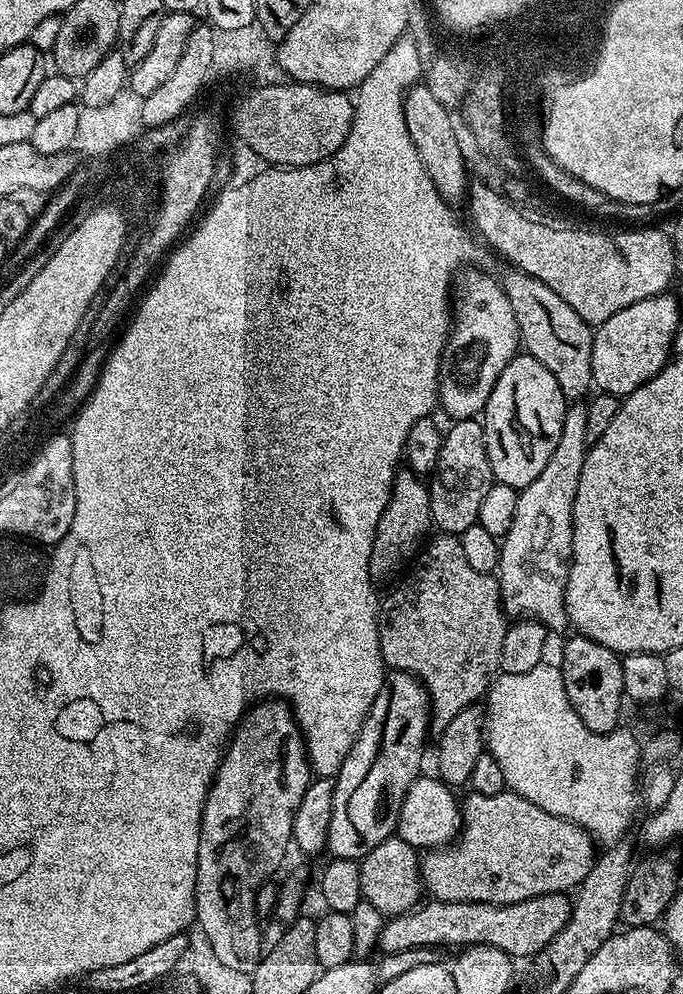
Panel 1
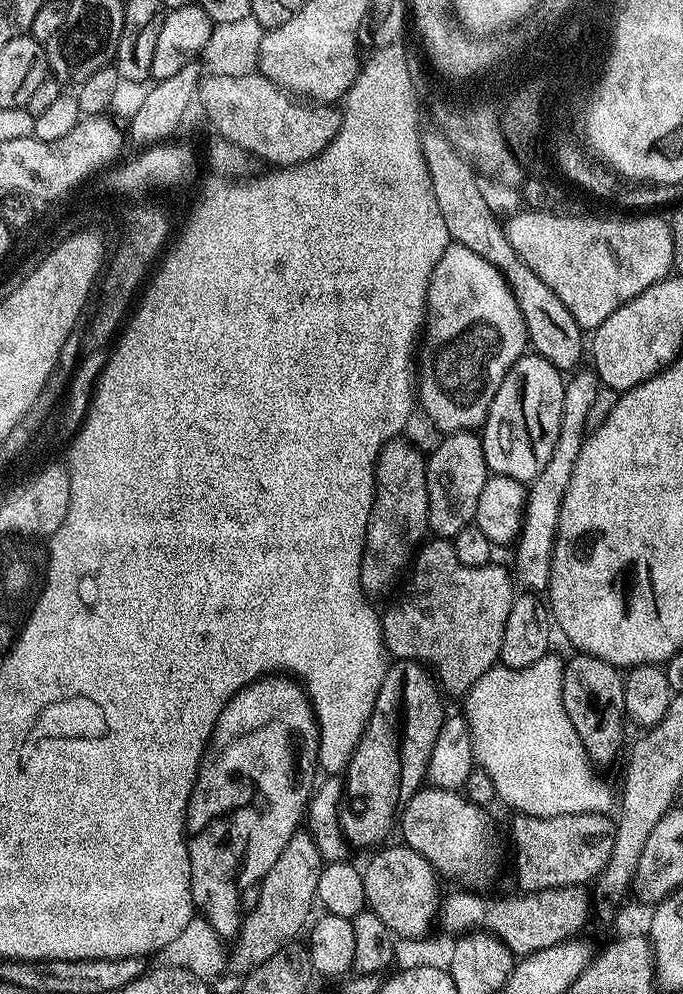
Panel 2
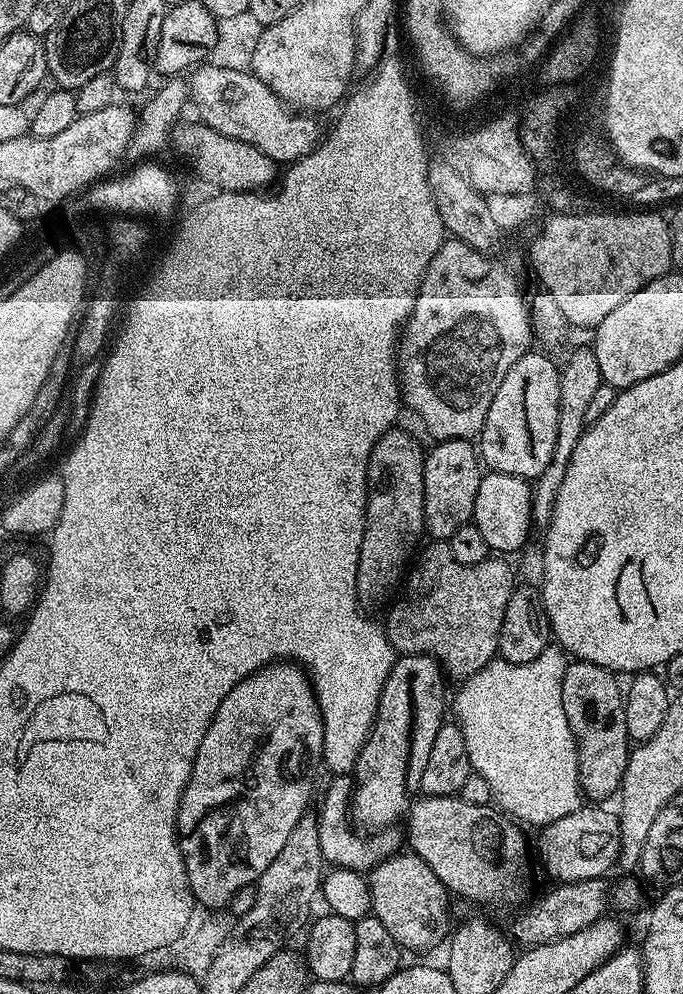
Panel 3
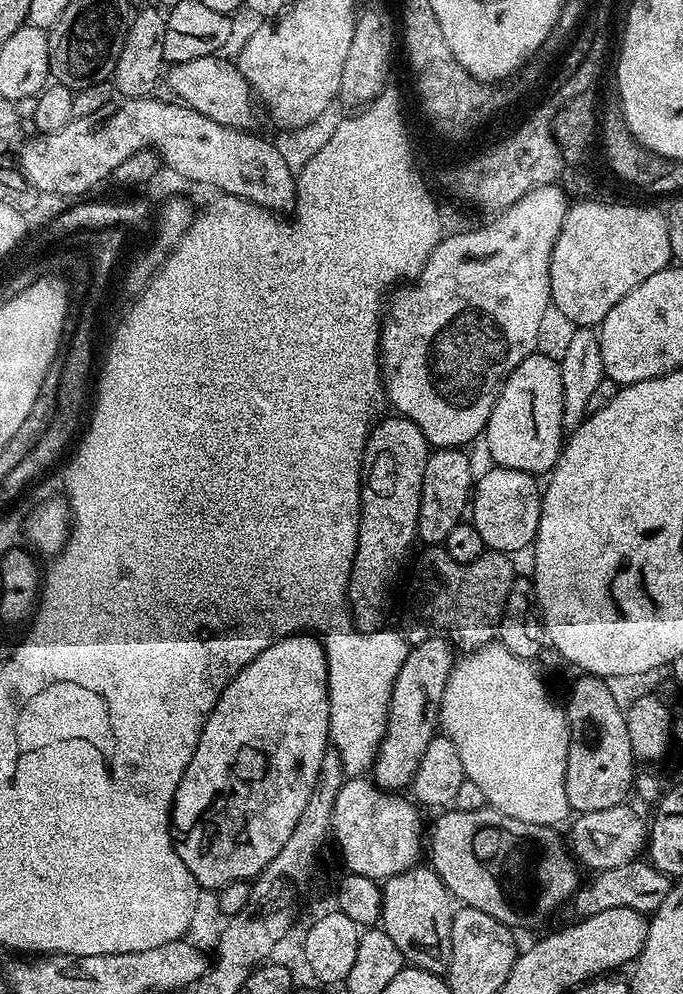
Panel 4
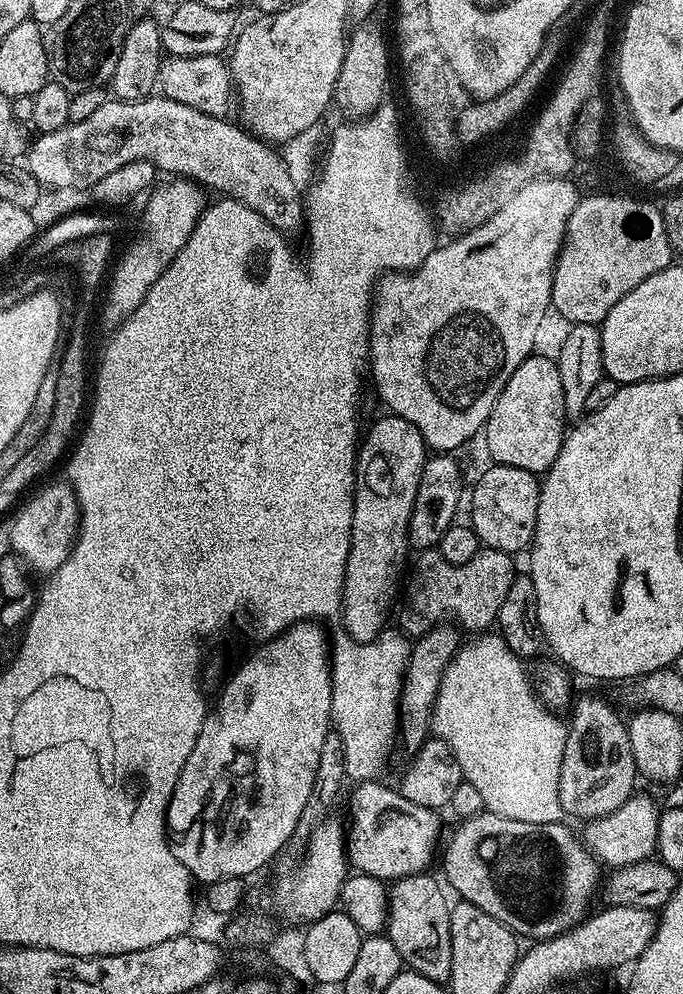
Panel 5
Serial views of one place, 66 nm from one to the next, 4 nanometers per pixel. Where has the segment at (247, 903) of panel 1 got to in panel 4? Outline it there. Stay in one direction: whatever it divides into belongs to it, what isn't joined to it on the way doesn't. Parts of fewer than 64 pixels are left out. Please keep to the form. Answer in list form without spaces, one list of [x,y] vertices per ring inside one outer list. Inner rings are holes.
[[[293,634],[276,640],[262,654],[254,658],[232,681],[222,690],[214,710],[206,718],[206,726],[198,738],[198,746],[194,750],[194,758],[190,758],[190,766],[182,774],[182,782],[178,782],[178,790],[174,794],[172,803],[172,831],[178,858],[186,862],[190,874],[197,885],[204,890],[219,890],[225,888],[230,882],[239,880],[251,881],[260,875],[268,863],[275,858],[282,846],[289,841],[294,826],[301,817],[302,810],[309,801],[311,791],[314,790],[318,779],[319,766],[323,755],[330,747],[328,727],[330,726],[330,706],[328,705],[328,663],[324,653],[323,643],[315,640],[312,634]]]

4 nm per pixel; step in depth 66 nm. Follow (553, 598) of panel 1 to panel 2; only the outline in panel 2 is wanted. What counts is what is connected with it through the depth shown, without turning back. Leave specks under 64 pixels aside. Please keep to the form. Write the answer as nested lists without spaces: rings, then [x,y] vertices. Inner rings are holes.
[[[579,371],[574,380],[569,379],[565,383],[562,426],[558,442],[554,442],[554,454],[550,454],[550,462],[546,462],[542,474],[535,476],[527,485],[528,501],[524,507],[524,525],[520,527],[519,537],[514,544],[514,549],[516,548],[514,580],[521,589],[532,594],[543,593],[551,582],[553,548],[556,545],[556,532],[559,530],[562,502],[566,498],[566,486],[570,486],[570,474],[574,474],[574,462],[578,462],[578,454],[582,450],[588,432],[586,413],[602,387],[595,371],[584,371]]]

